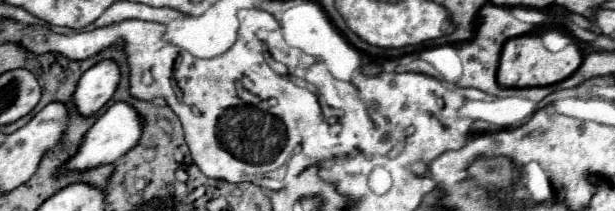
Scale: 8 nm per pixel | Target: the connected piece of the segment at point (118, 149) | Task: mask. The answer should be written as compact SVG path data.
M125 101L113 103L97 119L97 123L87 131L77 155L73 159L69 159L63 169L65 171L71 171L71 169L85 171L85 169L93 169L93 167L99 167L99 165L105 165L105 163L119 161L129 149L133 149L139 143L139 139L143 135L143 125L145 125L145 119L139 115L139 111L131 103L125 103Z

